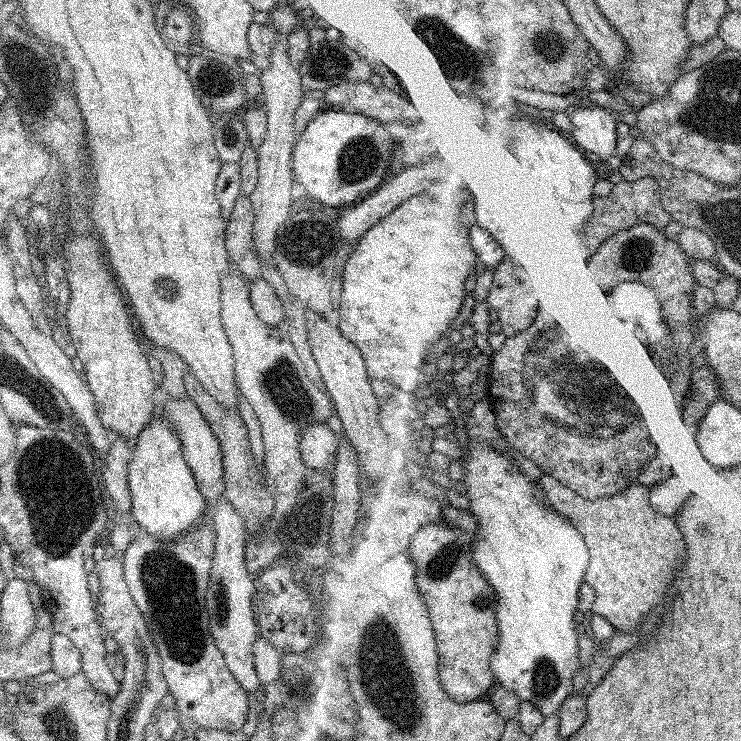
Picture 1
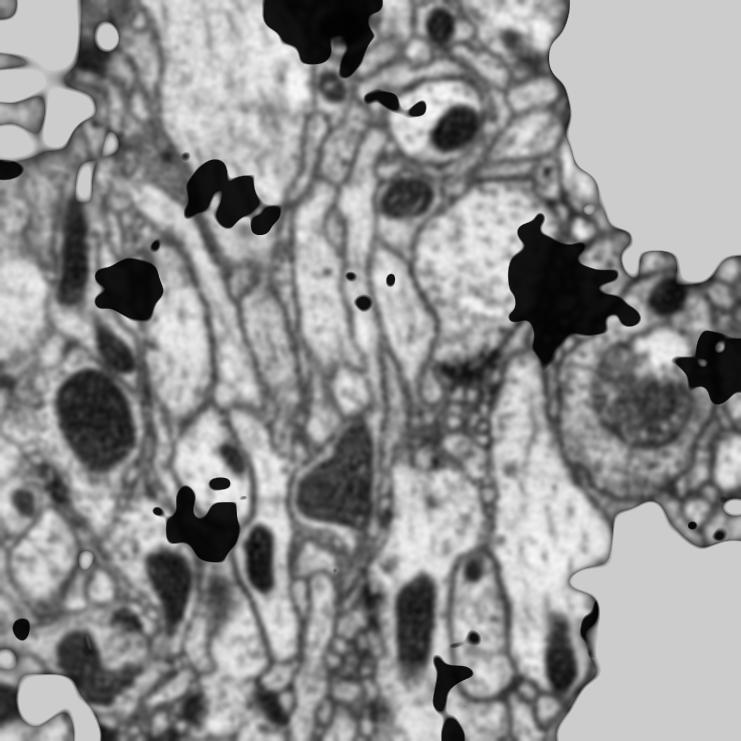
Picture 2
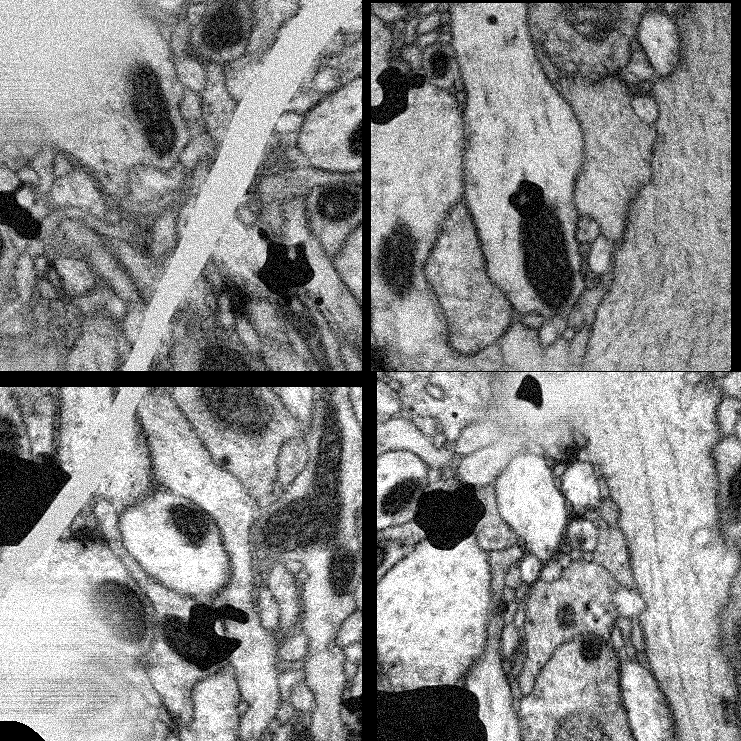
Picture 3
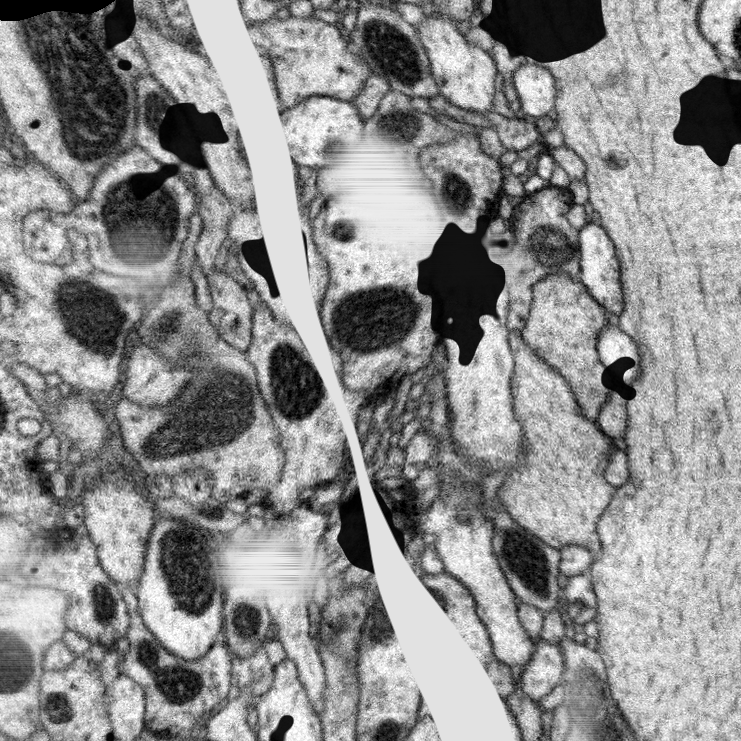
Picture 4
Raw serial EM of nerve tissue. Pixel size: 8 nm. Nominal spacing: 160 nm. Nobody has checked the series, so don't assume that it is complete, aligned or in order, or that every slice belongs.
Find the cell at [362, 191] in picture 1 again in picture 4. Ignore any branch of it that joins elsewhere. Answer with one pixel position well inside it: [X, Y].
[326, 131]

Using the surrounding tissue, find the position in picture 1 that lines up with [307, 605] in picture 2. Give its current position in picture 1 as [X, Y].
[270, 651]

